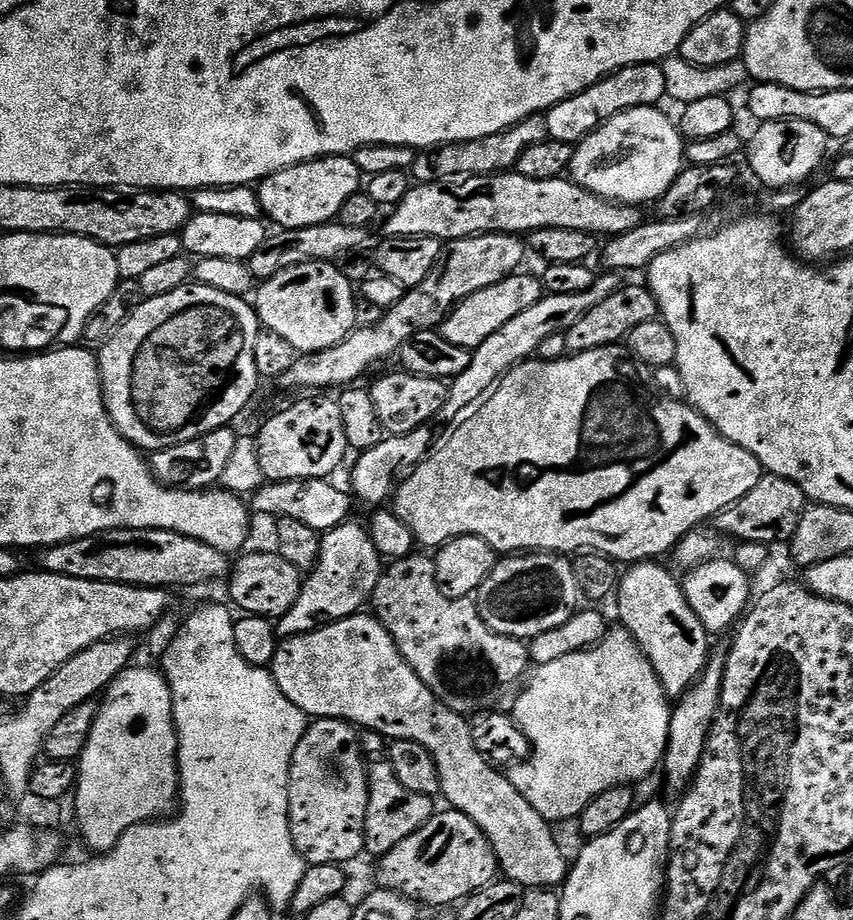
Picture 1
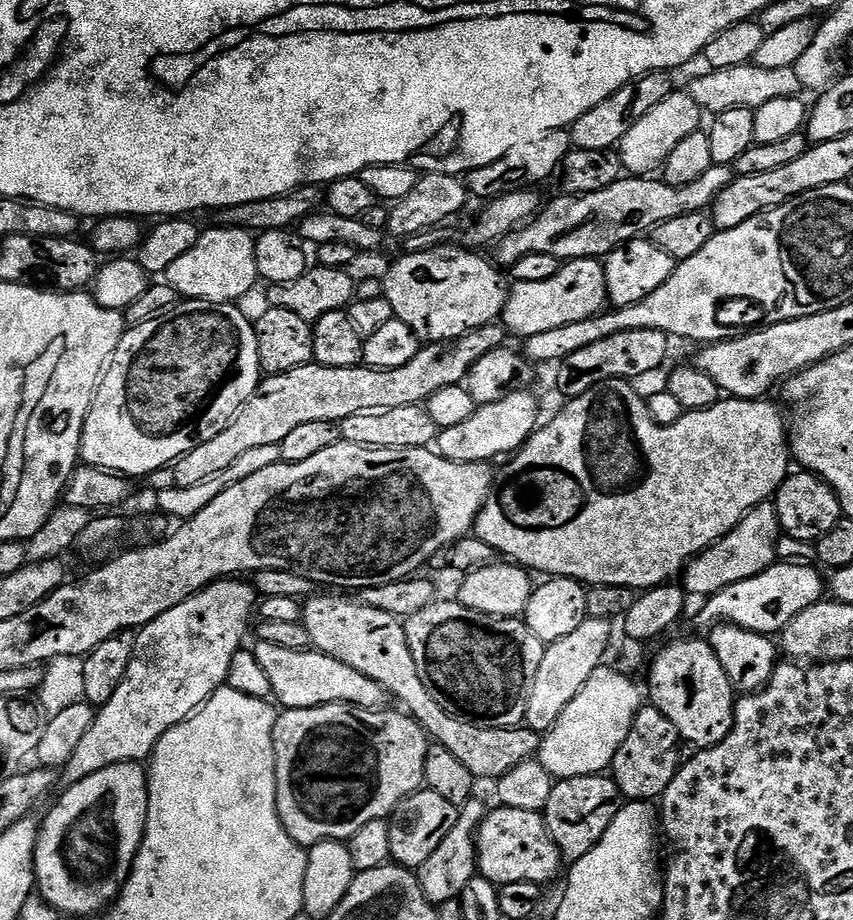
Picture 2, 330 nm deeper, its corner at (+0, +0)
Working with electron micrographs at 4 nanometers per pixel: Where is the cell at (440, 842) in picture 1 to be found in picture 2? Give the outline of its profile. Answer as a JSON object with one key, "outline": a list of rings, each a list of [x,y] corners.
{"outline":[[[496,806],[493,812],[491,809],[485,815],[476,832],[476,866],[479,875],[486,877],[491,884],[534,882],[548,886],[559,874],[560,864],[560,851],[554,838],[550,838],[541,813]]]}

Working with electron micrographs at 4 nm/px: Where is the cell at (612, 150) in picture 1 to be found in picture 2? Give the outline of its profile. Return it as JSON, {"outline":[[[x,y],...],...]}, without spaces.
{"outline":[[[674,90],[650,114],[640,116],[626,130],[626,134],[620,139],[618,151],[624,163],[625,173],[633,176],[646,176],[663,169],[666,158],[670,158],[670,150],[682,142],[682,138],[690,138],[690,134],[701,131],[700,116],[702,109],[687,91]]]}

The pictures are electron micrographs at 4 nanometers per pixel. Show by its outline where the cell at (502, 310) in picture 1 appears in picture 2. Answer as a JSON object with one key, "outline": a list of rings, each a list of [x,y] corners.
{"outline":[[[599,259],[569,260],[561,263],[558,274],[554,278],[546,278],[546,282],[522,282],[511,285],[508,301],[504,307],[502,323],[509,333],[521,338],[534,334],[543,334],[545,330],[555,330],[557,326],[570,326],[570,322],[582,322],[591,316],[599,316],[608,304],[608,287],[603,263]]]}

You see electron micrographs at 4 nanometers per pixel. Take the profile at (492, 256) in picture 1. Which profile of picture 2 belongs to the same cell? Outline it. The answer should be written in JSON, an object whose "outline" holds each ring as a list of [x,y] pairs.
{"outline":[[[712,164],[710,170],[706,170],[706,174],[690,186],[670,186],[663,178],[628,174],[614,182],[614,186],[606,186],[606,190],[598,190],[594,194],[560,194],[557,200],[549,204],[547,201],[527,224],[520,225],[516,231],[500,239],[494,248],[495,263],[511,266],[526,258],[526,254],[554,254],[554,258],[562,262],[607,257],[609,252],[623,244],[651,233],[662,222],[682,218],[682,214],[711,209],[718,194],[722,194],[733,179],[734,172],[729,165]]]}

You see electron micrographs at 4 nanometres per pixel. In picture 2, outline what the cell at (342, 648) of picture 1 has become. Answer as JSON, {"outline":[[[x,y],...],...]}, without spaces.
{"outline":[[[263,642],[257,643],[254,651],[262,670],[266,670],[270,678],[272,696],[289,708],[317,708],[323,704],[356,704],[359,708],[380,708],[386,699],[384,687],[366,674],[358,674],[358,670],[350,670],[350,666],[342,666],[334,658],[315,650],[282,650],[282,646],[274,646]]]}

